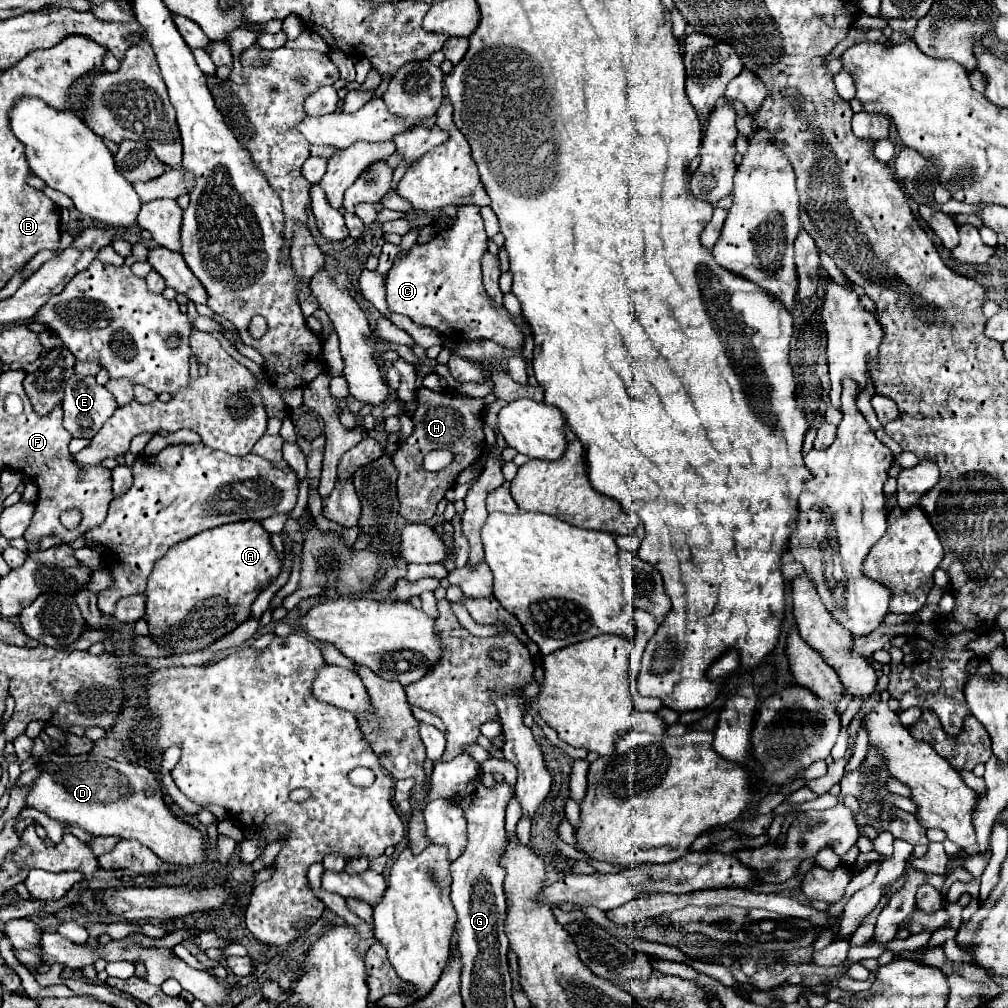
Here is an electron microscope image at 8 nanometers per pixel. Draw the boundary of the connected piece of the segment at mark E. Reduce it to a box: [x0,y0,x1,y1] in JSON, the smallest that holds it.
[64,374,116,438]

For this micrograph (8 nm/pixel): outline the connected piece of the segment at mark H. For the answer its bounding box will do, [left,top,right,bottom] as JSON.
[392,388,484,522]

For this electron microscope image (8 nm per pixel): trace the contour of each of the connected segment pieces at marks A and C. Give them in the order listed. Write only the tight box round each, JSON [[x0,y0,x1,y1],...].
[[144,522,280,656],[386,206,522,348]]

